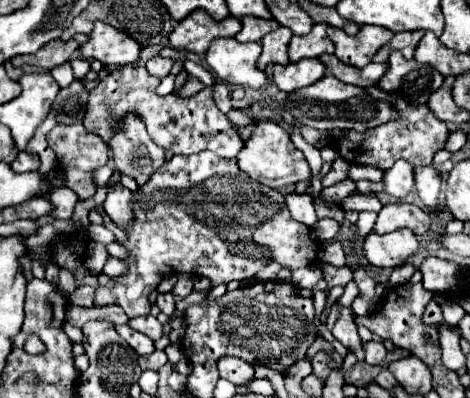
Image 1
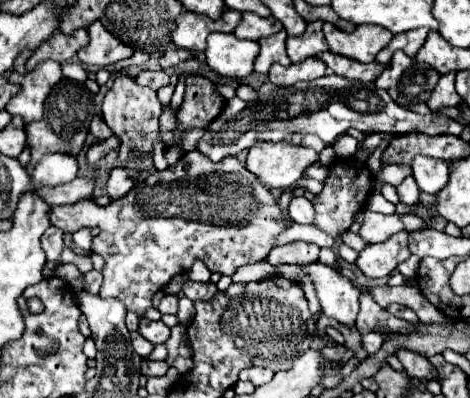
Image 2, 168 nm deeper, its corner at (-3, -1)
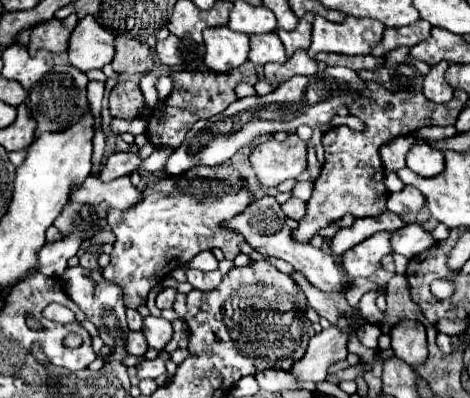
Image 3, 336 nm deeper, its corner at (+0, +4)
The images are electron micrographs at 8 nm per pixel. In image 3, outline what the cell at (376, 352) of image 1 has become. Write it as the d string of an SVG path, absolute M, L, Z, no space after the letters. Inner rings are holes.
M364 323L358 329L358 339L362 341L362 345L372 347L372 349L378 349L378 337L380 335L382 335L380 327L378 325L372 325L372 323Z

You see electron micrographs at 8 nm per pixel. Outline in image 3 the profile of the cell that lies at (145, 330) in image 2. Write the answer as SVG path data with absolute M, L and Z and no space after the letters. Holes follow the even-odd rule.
M146 317L142 333L146 335L146 341L154 349L164 349L164 345L172 339L172 323L164 317Z

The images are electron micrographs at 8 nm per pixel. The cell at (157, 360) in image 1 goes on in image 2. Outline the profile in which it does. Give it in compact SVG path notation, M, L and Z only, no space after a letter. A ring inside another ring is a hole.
M143 360L141 364L141 374L151 378L151 376L165 376L169 370L167 362L151 362L151 360Z

